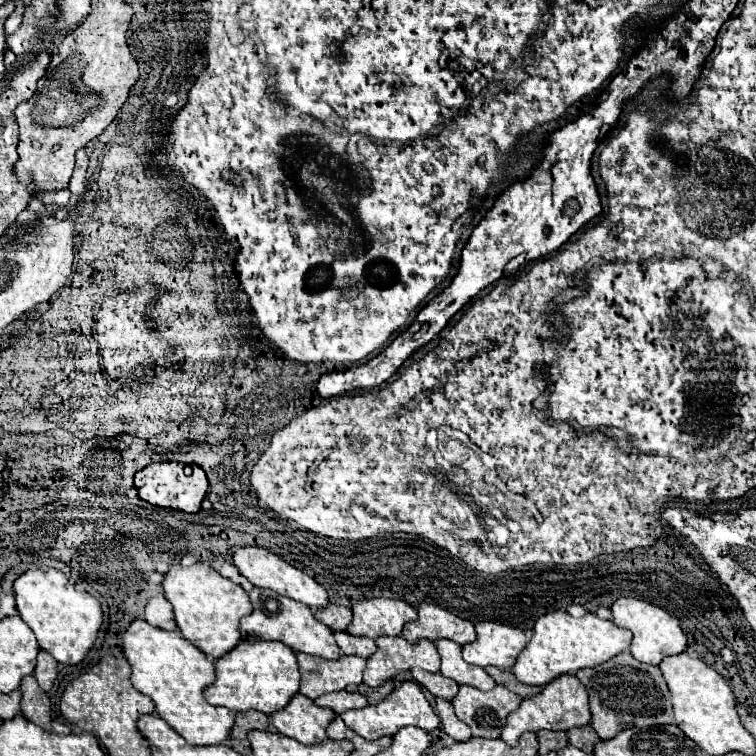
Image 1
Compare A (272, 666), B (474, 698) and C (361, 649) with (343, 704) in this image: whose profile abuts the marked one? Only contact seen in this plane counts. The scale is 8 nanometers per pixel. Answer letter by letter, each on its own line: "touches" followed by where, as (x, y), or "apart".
A: apart
B: apart
C: apart

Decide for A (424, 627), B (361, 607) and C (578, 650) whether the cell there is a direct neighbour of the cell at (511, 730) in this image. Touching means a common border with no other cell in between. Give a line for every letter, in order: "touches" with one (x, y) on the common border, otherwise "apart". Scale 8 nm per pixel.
A: apart
B: apart
C: touches (557, 677)

